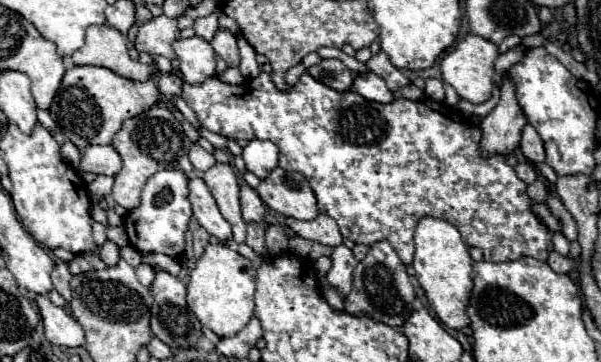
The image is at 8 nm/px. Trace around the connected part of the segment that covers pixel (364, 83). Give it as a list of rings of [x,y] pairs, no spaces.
[[[366,72],[366,74],[358,74],[354,78],[354,84],[352,84],[352,90],[360,96],[364,96],[366,100],[374,100],[374,102],[382,102],[382,104],[388,104],[394,100],[394,94],[390,92],[390,88],[386,86],[386,82],[372,74],[372,72]]]

